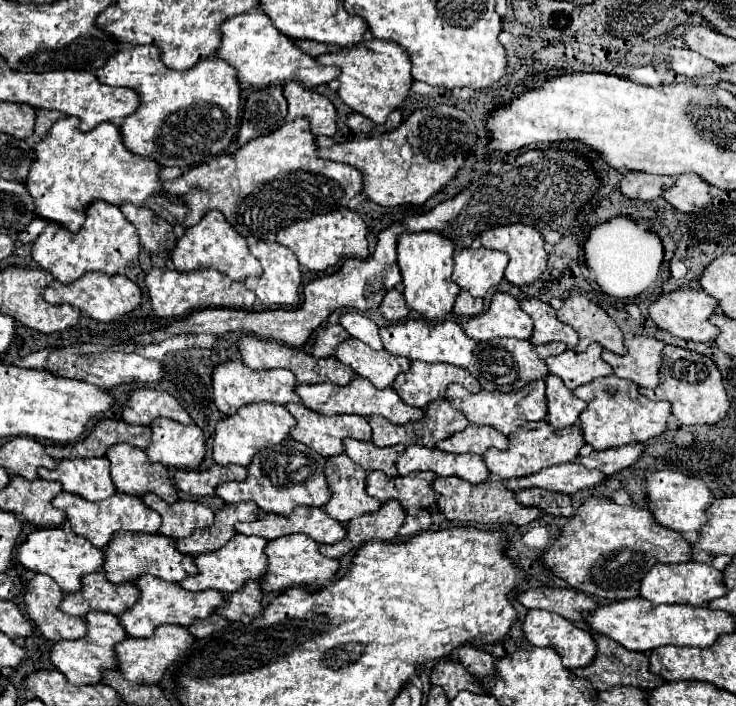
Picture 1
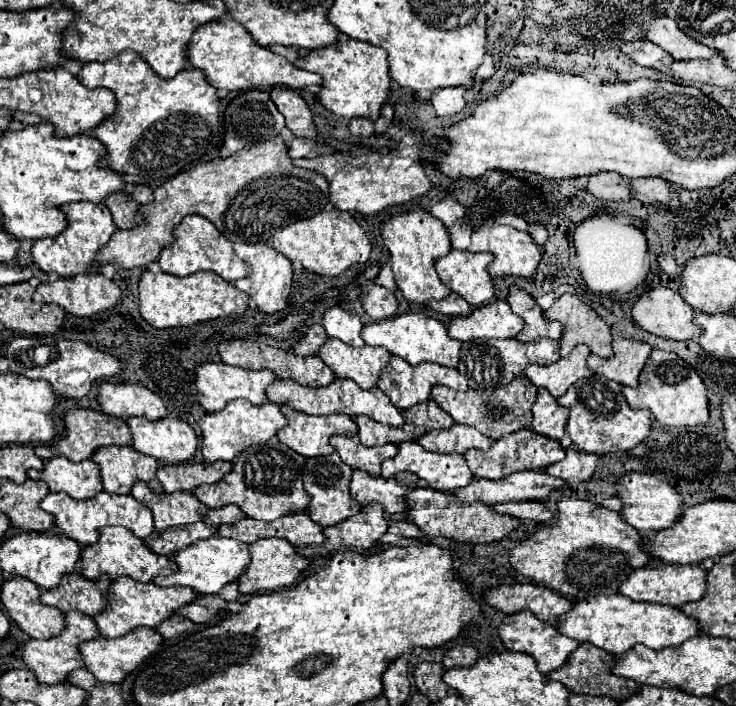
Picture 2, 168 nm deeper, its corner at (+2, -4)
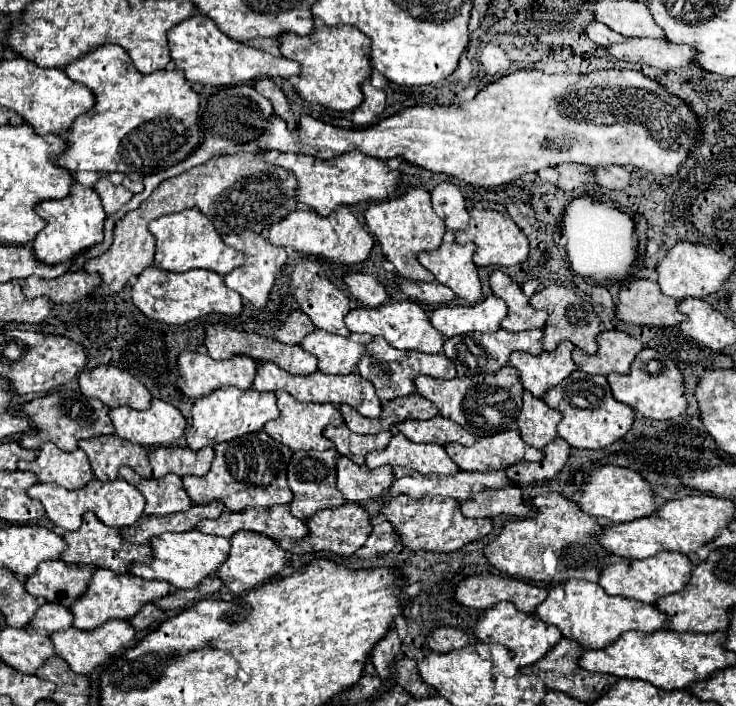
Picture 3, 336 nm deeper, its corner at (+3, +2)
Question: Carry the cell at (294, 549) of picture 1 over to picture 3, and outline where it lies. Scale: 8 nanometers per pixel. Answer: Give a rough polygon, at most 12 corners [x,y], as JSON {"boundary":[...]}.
{"boundary":[[241,530],[217,576],[233,594],[269,582],[287,552]]}

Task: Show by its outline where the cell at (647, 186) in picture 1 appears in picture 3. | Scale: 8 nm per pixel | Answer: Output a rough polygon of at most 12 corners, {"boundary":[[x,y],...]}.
{"boundary":[[561,164],[557,186],[575,190],[595,184],[595,172],[585,164]]}

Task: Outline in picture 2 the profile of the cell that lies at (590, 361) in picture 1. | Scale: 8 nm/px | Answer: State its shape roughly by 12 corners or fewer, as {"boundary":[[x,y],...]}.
{"boundary":[[588,346],[550,366],[528,364],[524,376],[554,398],[590,378]]}

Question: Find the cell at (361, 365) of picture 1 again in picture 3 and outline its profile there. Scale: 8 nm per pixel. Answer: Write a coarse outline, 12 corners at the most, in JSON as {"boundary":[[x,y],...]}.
{"boundary":[[315,330],[301,346],[317,356],[323,374],[357,372],[373,342]]}

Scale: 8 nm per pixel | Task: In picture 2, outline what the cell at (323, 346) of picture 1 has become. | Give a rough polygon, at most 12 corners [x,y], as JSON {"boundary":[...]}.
{"boundary":[[322,324],[308,326],[294,354],[314,356],[326,340]]}

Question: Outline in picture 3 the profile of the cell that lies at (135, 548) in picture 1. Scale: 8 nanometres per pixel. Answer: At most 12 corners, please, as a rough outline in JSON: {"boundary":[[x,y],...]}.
{"boundary":[[91,512],[63,538],[61,560],[127,574],[151,564],[149,544],[127,542]]}

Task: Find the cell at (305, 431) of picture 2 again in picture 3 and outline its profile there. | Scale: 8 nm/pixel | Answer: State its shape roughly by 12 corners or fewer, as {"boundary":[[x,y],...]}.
{"boundary":[[277,392],[281,416],[265,432],[291,450],[327,450],[327,424],[345,424],[333,404],[301,404]]}

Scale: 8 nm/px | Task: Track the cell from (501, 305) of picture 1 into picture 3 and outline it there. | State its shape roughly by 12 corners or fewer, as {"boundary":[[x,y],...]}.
{"boundary":[[501,298],[439,306],[431,324],[445,336],[495,332],[507,316]]}

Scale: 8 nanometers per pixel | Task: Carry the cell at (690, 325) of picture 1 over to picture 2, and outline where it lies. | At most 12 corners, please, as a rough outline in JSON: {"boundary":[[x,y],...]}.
{"boundary":[[652,288],[632,306],[642,330],[700,336],[694,310],[670,288]]}

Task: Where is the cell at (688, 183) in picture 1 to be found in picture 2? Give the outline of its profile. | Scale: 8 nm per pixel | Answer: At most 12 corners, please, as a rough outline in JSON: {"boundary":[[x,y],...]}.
{"boundary":[[632,178],[632,198],[668,202],[672,184],[660,178]]}

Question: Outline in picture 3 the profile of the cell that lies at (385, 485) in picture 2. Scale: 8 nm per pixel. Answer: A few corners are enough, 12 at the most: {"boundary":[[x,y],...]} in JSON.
{"boundary":[[337,460],[345,500],[373,500],[389,490],[392,467]]}

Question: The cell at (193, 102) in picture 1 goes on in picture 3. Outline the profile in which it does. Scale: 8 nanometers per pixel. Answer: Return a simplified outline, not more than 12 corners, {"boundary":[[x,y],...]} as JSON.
{"boundary":[[121,46],[65,66],[91,88],[59,166],[145,178],[201,146],[179,70]]}

